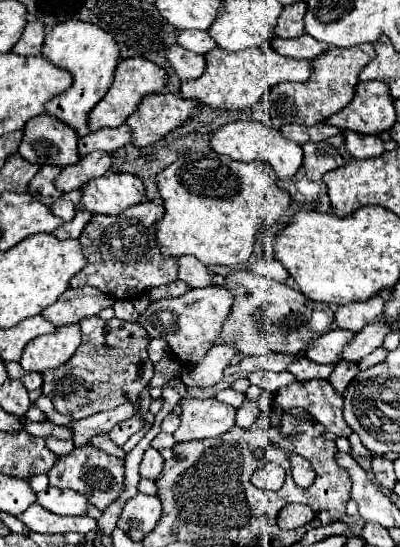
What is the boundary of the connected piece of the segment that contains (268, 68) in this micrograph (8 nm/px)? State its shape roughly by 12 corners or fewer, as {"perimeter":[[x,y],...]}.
{"perimeter":[[250,47],[208,51],[180,85],[200,107],[242,111],[282,81],[306,83],[310,61]]}

